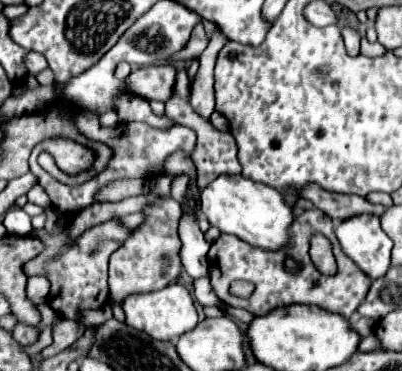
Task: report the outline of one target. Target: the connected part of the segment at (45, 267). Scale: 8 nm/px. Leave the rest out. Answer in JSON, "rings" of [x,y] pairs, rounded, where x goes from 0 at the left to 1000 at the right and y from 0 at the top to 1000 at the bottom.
{"rings":[[[291,588],[231,609],[216,625],[206,625],[197,636],[197,647],[182,663],[167,663],[167,631],[147,625],[142,636],[117,636],[112,620],[87,625],[82,636],[102,642],[112,652],[112,674],[82,695],[77,706],[62,712],[62,739],[67,744],[87,744],[87,739],[107,739],[127,755],[127,787],[122,787],[122,825],[147,841],[152,852],[187,863],[197,852],[201,830],[246,830],[256,819],[231,819],[241,814],[241,798],[251,787],[261,787],[261,814],[271,798],[271,776],[266,776],[266,706],[271,690],[281,685],[281,674],[291,674],[311,642],[321,636],[326,615],[311,615],[296,604]]]}

